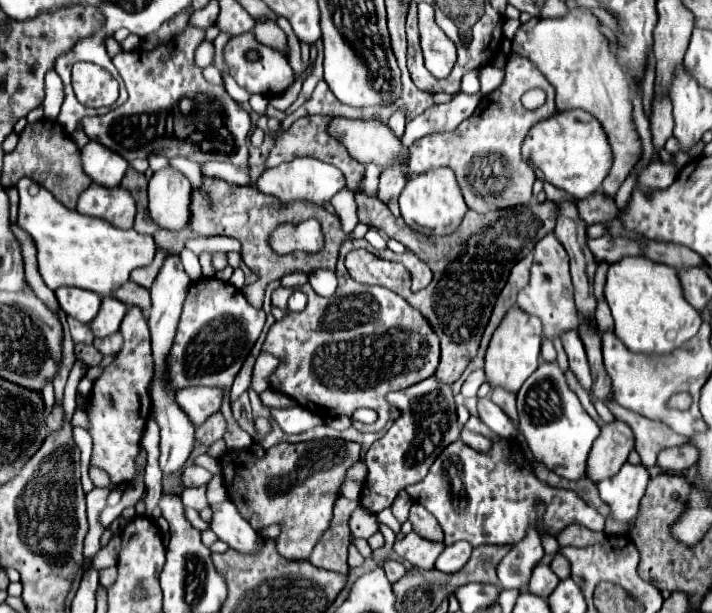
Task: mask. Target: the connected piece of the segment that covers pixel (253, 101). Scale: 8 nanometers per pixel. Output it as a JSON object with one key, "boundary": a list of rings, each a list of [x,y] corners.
{"boundary":[[[253,94],[249,99],[249,104],[251,108],[259,115],[265,114],[268,102],[269,102],[268,96],[262,94]]]}

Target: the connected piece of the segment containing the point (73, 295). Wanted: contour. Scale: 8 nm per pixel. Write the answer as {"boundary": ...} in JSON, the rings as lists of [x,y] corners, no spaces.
{"boundary":[[[60,288],[56,290],[56,298],[68,316],[84,324],[88,324],[100,310],[100,296],[82,288]]]}

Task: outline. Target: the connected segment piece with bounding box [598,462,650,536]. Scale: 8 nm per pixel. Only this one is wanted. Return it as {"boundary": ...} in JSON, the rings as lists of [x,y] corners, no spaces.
{"boundary":[[[626,462],[620,472],[598,484],[600,498],[610,506],[612,516],[606,520],[606,536],[628,534],[630,522],[638,514],[638,504],[644,496],[650,472],[642,464]]]}

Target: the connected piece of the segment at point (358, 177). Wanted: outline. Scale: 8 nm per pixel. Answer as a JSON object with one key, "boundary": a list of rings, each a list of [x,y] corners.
{"boundary":[[[304,116],[304,118],[296,120],[288,130],[280,132],[276,136],[274,148],[268,154],[266,166],[274,168],[274,166],[278,166],[282,162],[290,162],[290,160],[294,160],[298,156],[310,156],[310,158],[316,158],[316,160],[322,160],[322,162],[328,162],[328,164],[336,166],[346,176],[346,186],[352,192],[360,190],[360,182],[364,178],[364,166],[358,164],[356,160],[352,160],[348,150],[334,136],[328,134],[328,116]]]}

